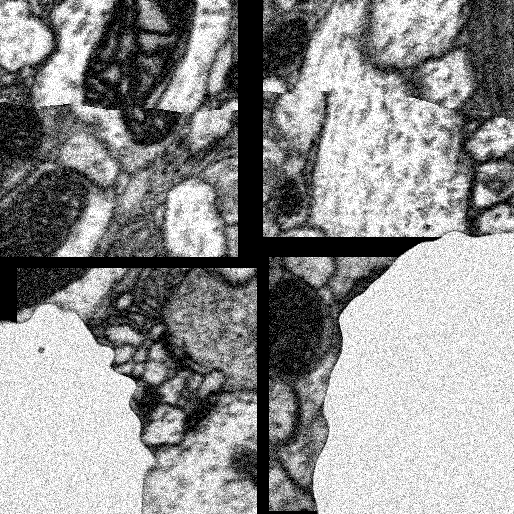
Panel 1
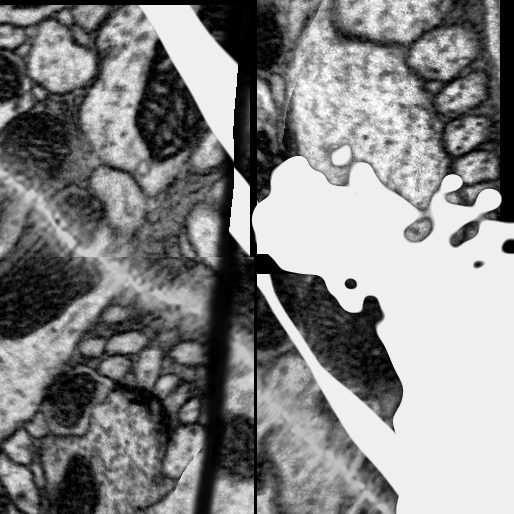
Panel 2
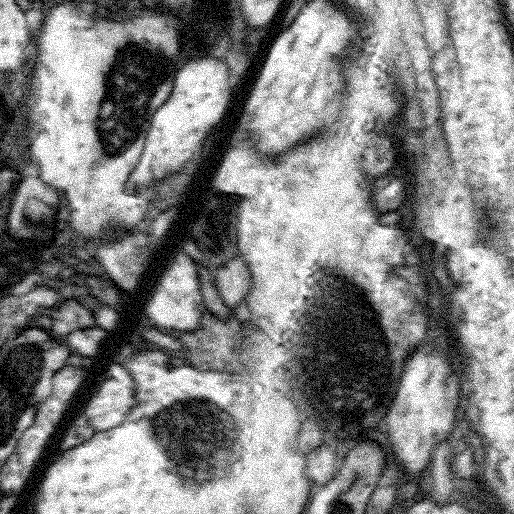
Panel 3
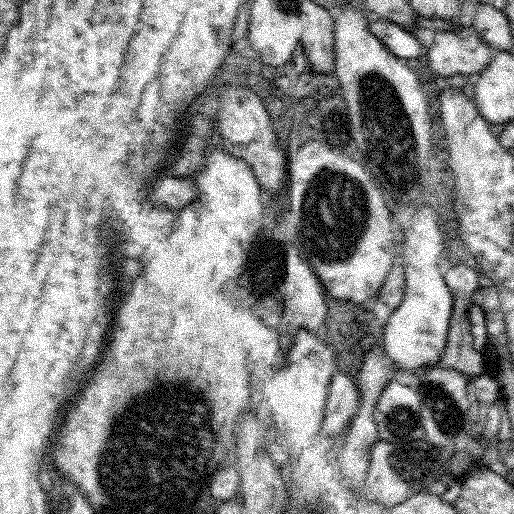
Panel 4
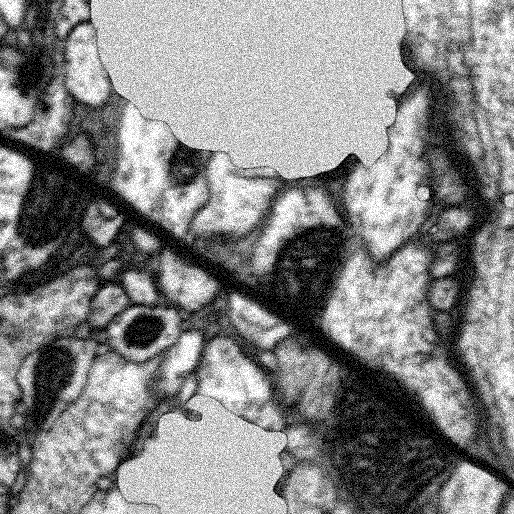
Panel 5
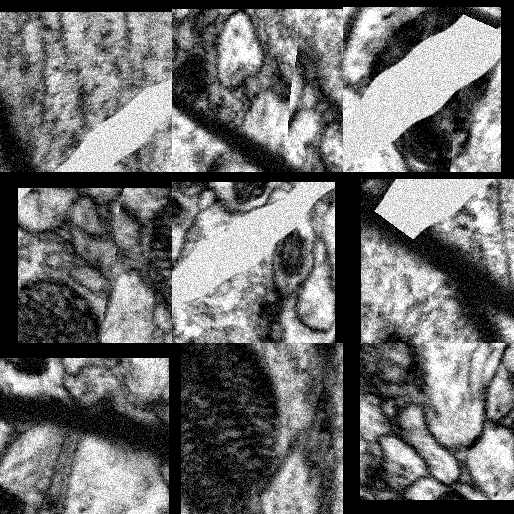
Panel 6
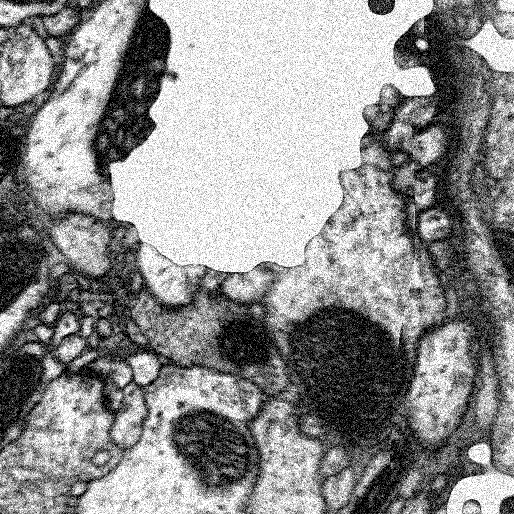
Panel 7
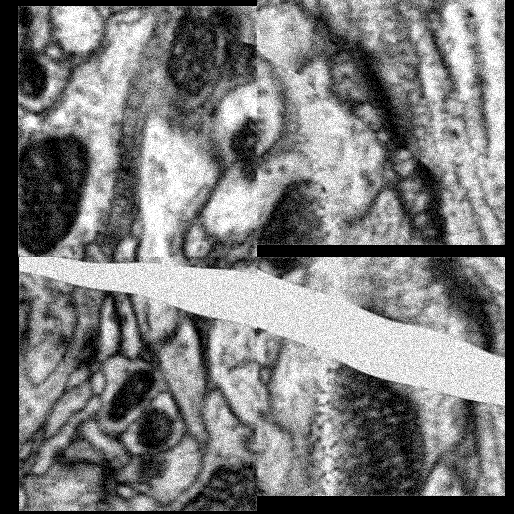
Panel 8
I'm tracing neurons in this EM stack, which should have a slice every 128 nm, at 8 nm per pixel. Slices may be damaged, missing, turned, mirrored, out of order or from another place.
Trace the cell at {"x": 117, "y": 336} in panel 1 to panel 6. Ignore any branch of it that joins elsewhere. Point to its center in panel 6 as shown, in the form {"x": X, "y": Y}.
{"x": 405, "y": 465}

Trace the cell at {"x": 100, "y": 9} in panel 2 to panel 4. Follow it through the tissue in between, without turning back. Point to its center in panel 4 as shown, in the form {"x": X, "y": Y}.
{"x": 466, "y": 53}

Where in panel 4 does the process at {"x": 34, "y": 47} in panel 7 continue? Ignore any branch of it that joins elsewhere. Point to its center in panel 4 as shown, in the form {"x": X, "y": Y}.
{"x": 502, "y": 89}

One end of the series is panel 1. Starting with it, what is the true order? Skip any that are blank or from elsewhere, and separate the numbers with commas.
1, 2, 7, 3, 5, 6, 8, 4

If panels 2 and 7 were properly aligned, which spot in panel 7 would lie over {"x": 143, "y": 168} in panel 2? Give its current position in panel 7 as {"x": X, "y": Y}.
{"x": 92, "y": 178}

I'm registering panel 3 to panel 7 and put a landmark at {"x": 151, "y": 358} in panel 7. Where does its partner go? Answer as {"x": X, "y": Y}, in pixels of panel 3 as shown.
{"x": 148, "y": 350}

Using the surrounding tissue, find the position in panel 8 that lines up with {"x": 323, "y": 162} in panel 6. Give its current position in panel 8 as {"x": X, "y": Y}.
{"x": 346, "y": 78}

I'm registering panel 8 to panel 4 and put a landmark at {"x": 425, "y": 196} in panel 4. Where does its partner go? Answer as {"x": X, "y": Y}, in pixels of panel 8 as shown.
{"x": 159, "y": 135}

